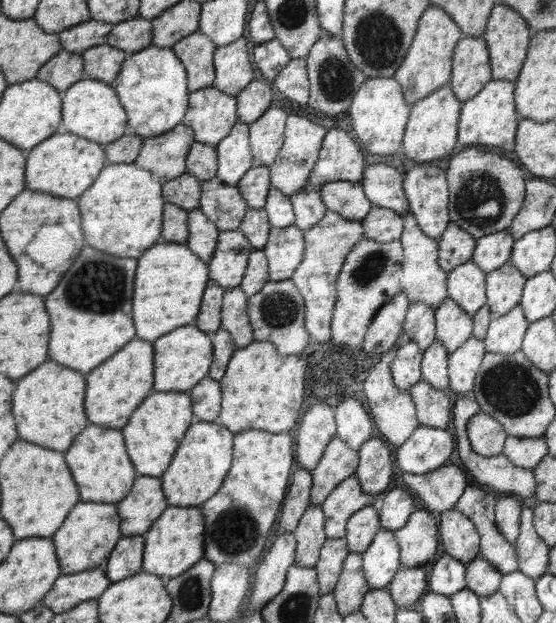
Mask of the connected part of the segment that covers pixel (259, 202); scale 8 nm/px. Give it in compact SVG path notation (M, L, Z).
M261 163L249 169L245 178L242 178L237 187L241 190L245 200L252 209L262 209L267 204L270 190L274 187L271 184L271 169Z

